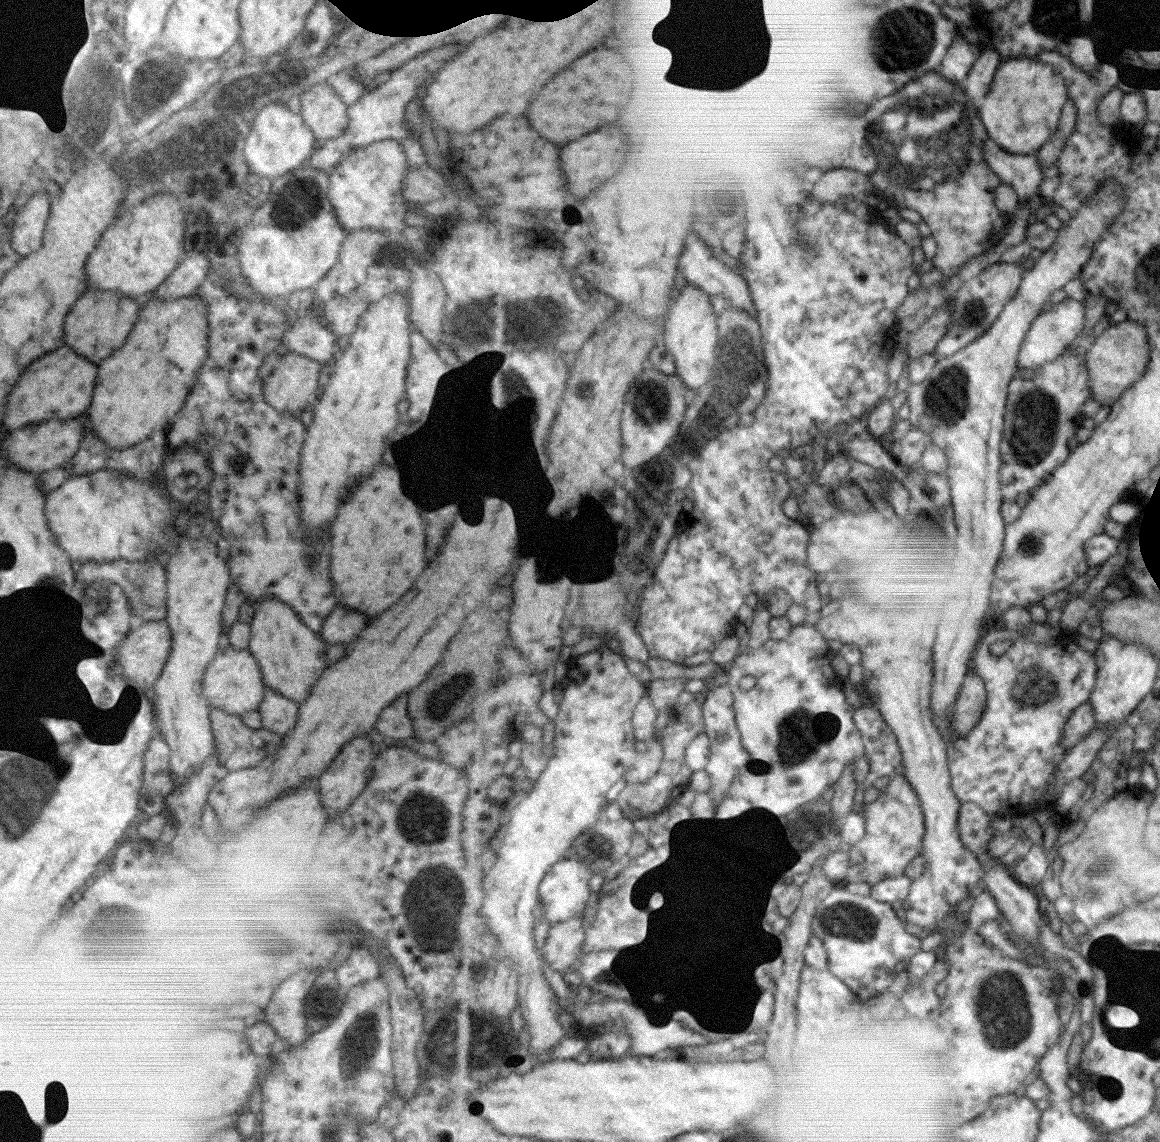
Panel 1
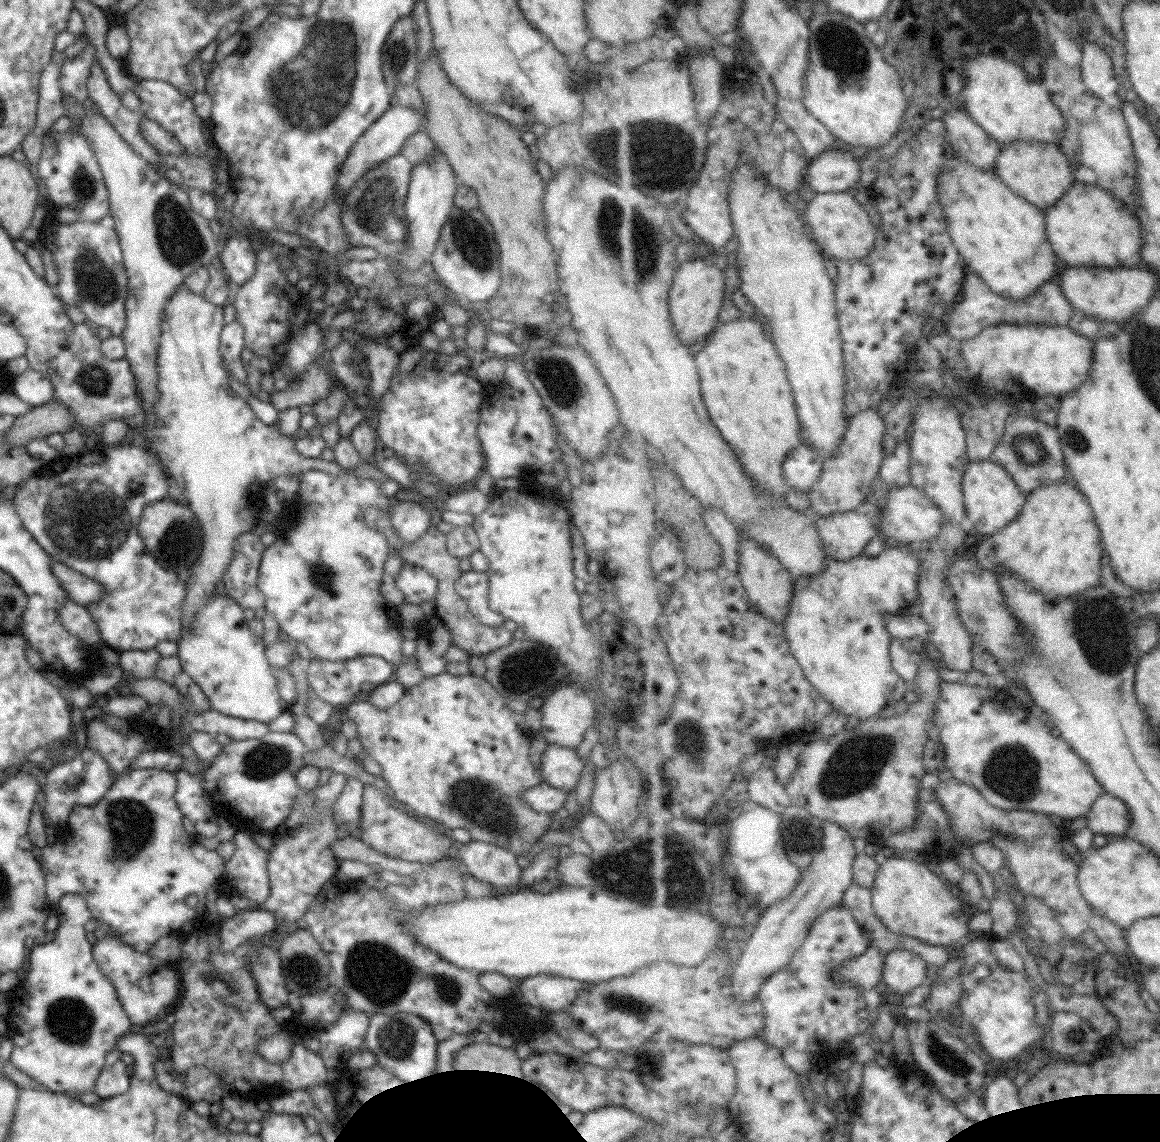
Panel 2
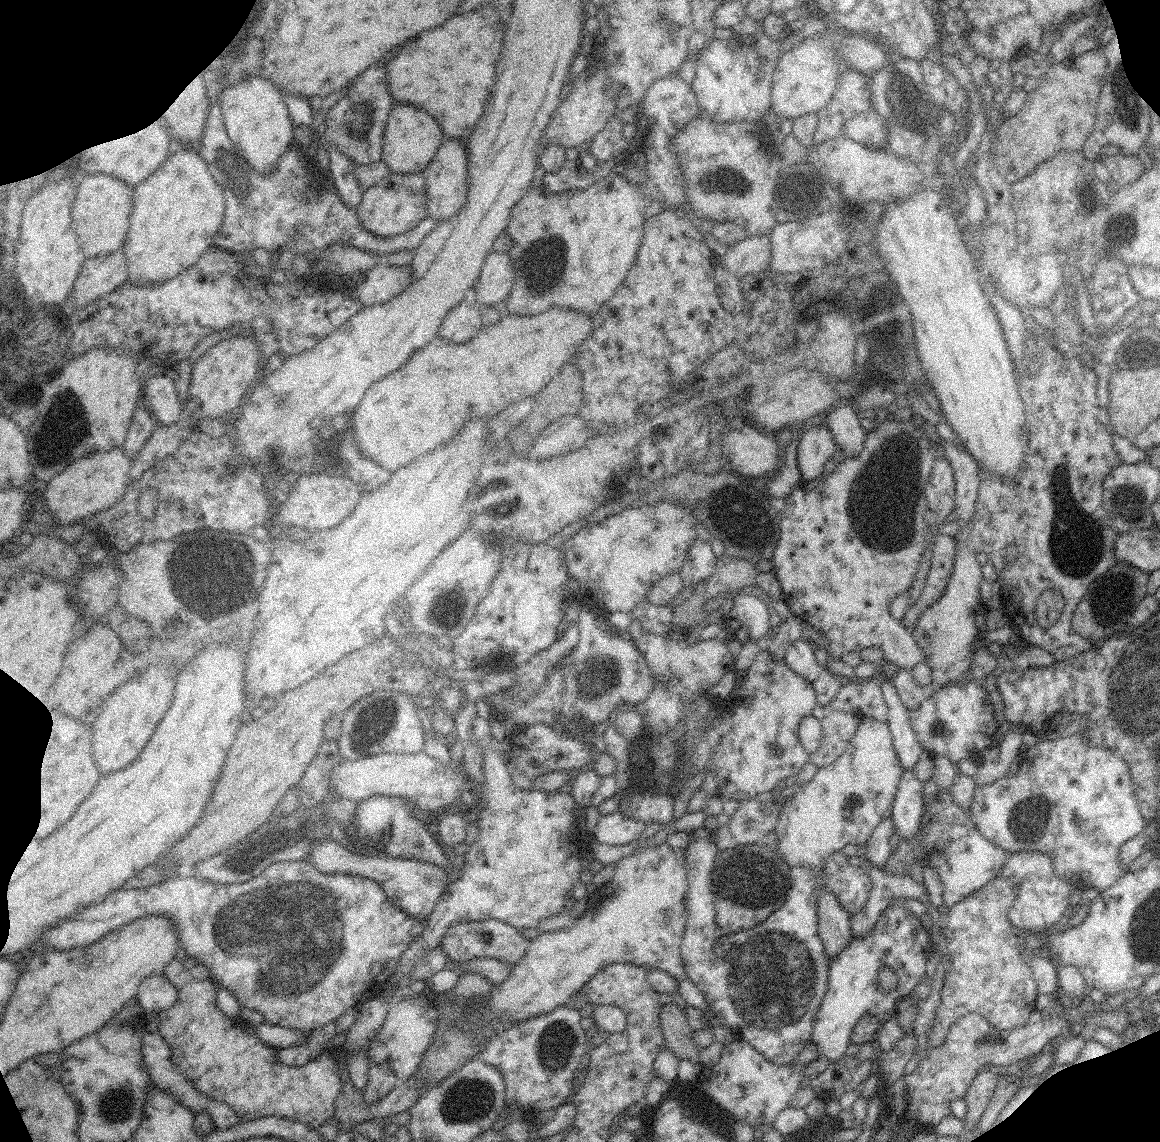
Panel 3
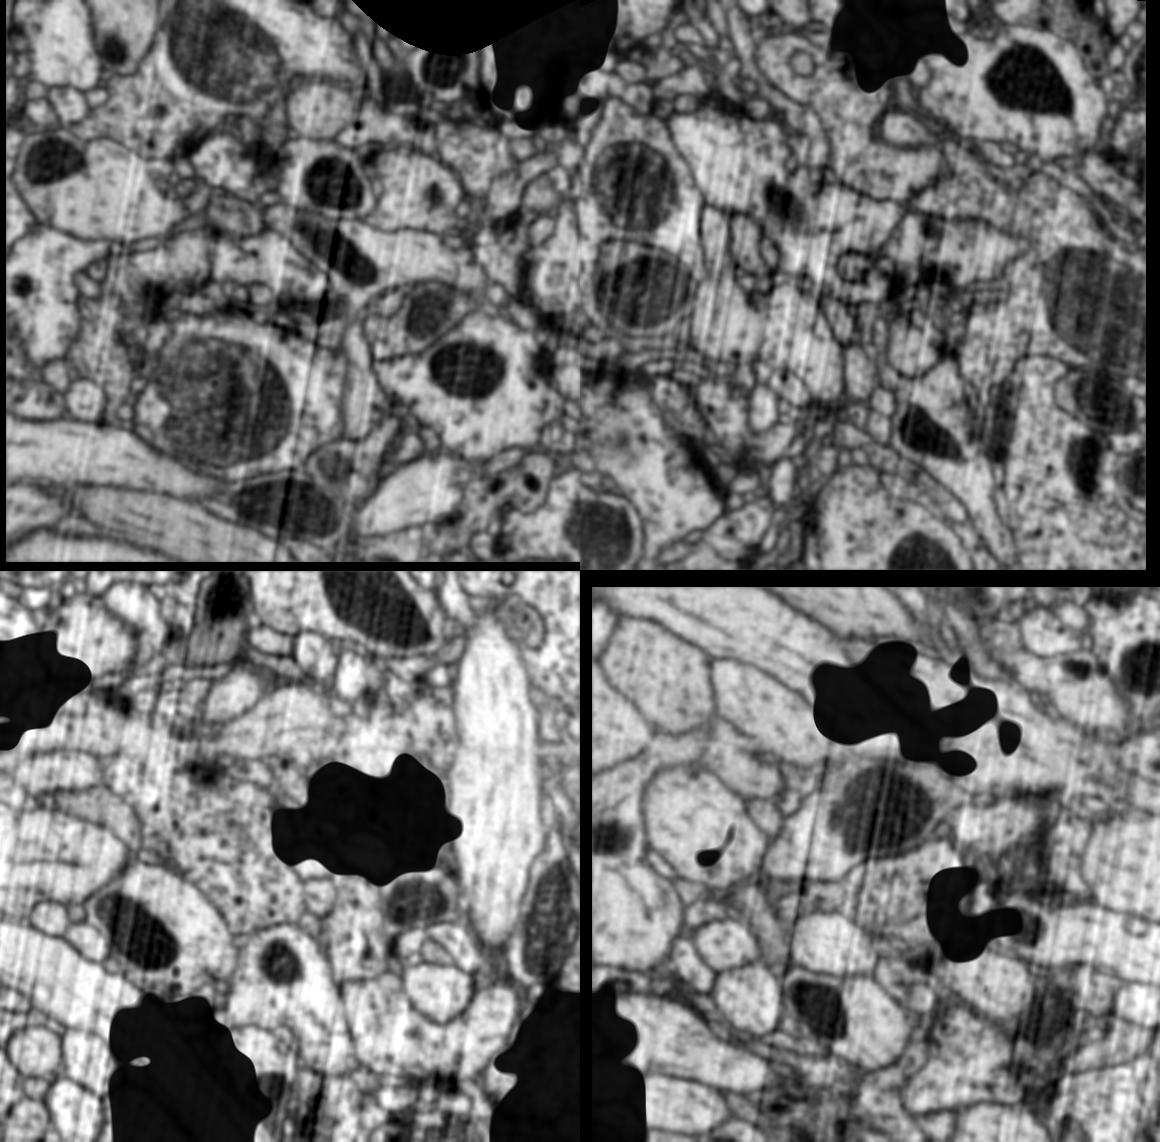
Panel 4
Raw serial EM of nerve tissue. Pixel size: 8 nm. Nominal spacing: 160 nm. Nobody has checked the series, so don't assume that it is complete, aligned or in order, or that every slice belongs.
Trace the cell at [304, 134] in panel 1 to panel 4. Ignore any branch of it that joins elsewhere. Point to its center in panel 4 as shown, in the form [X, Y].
[750, 997]

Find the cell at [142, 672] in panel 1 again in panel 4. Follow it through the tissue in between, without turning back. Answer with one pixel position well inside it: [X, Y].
[78, 1115]

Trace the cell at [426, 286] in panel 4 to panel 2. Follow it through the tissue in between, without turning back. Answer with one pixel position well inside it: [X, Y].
[237, 258]

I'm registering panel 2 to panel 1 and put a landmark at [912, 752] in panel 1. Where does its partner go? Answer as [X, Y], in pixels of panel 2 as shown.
[210, 584]

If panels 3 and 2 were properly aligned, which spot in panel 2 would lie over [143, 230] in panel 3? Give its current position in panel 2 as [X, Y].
[1017, 219]

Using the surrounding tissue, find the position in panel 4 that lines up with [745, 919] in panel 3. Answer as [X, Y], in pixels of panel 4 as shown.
[633, 251]

